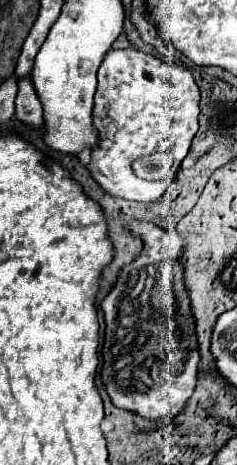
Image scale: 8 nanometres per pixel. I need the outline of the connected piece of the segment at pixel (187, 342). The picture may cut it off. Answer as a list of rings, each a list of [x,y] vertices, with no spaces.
[[[129,222],[127,230],[135,232],[135,238],[143,242],[143,250],[129,262],[111,288],[111,292],[101,300],[101,310],[105,314],[105,336],[103,336],[103,368],[101,380],[111,398],[111,404],[139,414],[145,420],[175,418],[191,398],[199,372],[199,344],[195,338],[195,316],[191,314],[191,298],[187,298],[187,288],[183,282],[183,238],[177,232],[163,230],[151,222]]]

